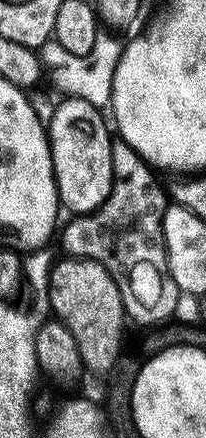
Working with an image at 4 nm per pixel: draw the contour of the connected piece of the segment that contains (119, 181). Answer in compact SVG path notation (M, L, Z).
M124 140L114 141L111 160L113 161L113 187L107 200L103 200L103 204L97 210L70 217L70 222L60 227L59 238L61 234L61 246L65 249L66 255L74 258L90 258L103 264L103 268L111 272L119 288L126 315L132 321L134 318L139 325L145 326L144 328L153 328L174 317L173 309L177 306L177 298L179 299L177 285L169 271L169 257L165 251L163 234L167 190L157 183L158 175L154 167L144 162Z

